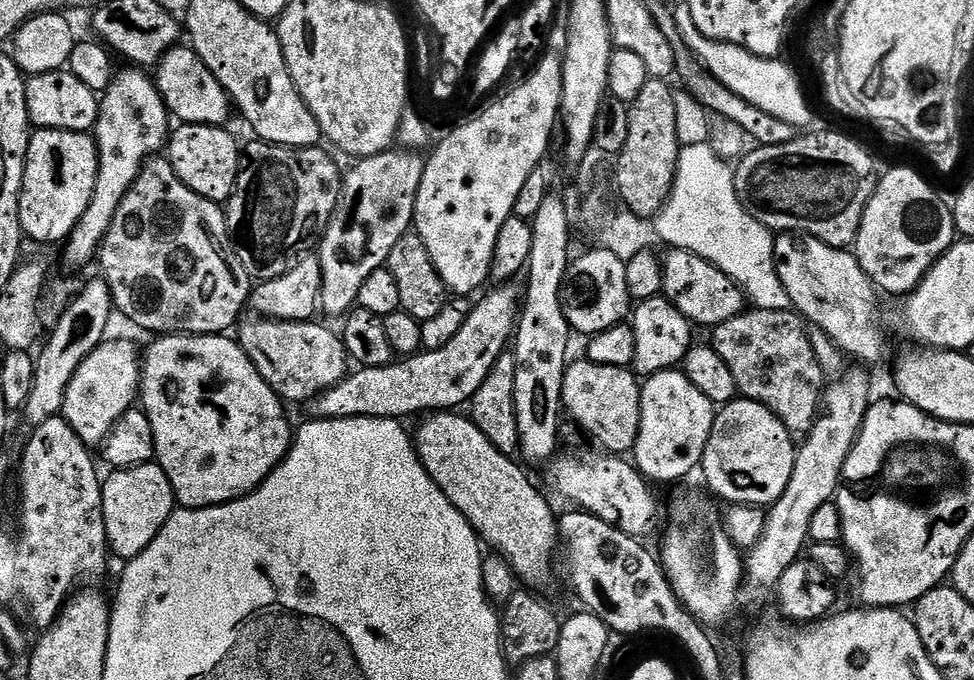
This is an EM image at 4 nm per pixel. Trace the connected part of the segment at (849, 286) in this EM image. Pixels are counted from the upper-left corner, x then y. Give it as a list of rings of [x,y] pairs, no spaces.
[[[780,234],[775,237],[776,245],[776,273],[790,298],[792,308],[809,325],[820,328],[830,337],[833,344],[841,353],[853,356],[861,360],[861,365],[876,364],[884,356],[884,332],[876,321],[876,296],[874,287],[868,275],[860,268],[851,251],[842,248],[832,248],[829,244],[823,244],[821,240],[813,236],[803,234]]]

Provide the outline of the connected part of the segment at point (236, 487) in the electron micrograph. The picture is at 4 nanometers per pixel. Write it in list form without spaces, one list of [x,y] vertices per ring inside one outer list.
[[[164,334],[156,340],[148,348],[148,353],[145,351],[142,356],[142,363],[140,365],[140,391],[138,393],[138,404],[139,407],[146,414],[146,418],[150,418],[150,426],[154,432],[154,446],[156,447],[156,455],[154,457],[155,463],[159,464],[161,470],[166,474],[166,478],[170,478],[170,486],[174,490],[176,495],[176,503],[182,508],[213,508],[219,504],[229,504],[232,500],[241,500],[243,496],[249,496],[255,488],[260,486],[260,483],[264,481],[266,477],[272,473],[281,462],[283,462],[284,457],[288,454],[288,449],[292,447],[292,442],[294,439],[294,428],[293,425],[288,425],[288,416],[284,413],[284,408],[286,408],[285,401],[281,400],[277,396],[276,391],[271,388],[269,384],[264,381],[262,374],[258,374],[258,370],[252,365],[252,359],[250,359],[244,352],[243,348],[240,347],[239,343],[235,339],[231,340],[231,335],[221,334],[219,336],[182,336],[179,334]]]

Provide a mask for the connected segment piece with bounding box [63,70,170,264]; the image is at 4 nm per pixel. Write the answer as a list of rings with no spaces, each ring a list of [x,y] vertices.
[[[140,70],[128,71],[132,72],[117,71],[109,87],[100,96],[100,113],[94,129],[94,139],[98,150],[98,178],[94,182],[94,194],[90,198],[90,206],[86,206],[86,214],[82,214],[80,224],[63,245],[64,256],[72,264],[88,264],[91,260],[93,263],[97,259],[106,230],[110,230],[110,222],[114,222],[114,214],[122,198],[138,178],[140,165],[157,155],[165,147],[170,136],[170,127],[168,128],[170,113],[164,105],[163,98],[160,97],[160,89],[156,87],[153,77]]]

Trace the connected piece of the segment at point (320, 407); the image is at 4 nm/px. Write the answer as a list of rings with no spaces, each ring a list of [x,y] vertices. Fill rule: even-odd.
[[[504,282],[499,286],[496,286],[496,289],[493,290],[489,296],[481,295],[473,308],[470,308],[470,311],[465,315],[464,321],[462,322],[462,330],[458,334],[454,334],[454,338],[450,338],[450,342],[446,342],[446,346],[442,346],[438,350],[421,350],[416,353],[415,356],[410,356],[407,358],[397,359],[395,362],[388,365],[384,365],[381,368],[365,368],[361,367],[358,371],[352,370],[349,371],[348,375],[344,377],[343,380],[339,380],[332,388],[328,388],[324,392],[321,392],[320,395],[315,396],[314,399],[310,402],[310,408],[312,408],[311,415],[318,420],[353,420],[359,416],[369,416],[371,420],[374,418],[382,418],[383,420],[400,420],[405,418],[404,416],[416,416],[419,417],[421,414],[435,414],[438,412],[443,412],[445,410],[456,410],[459,404],[467,405],[471,401],[475,392],[479,390],[479,387],[486,382],[486,378],[491,374],[492,368],[500,360],[500,357],[505,355],[507,346],[509,347],[510,341],[514,336],[514,327],[518,319],[518,313],[522,307],[522,292],[521,289],[516,289],[517,285],[512,282]]]

